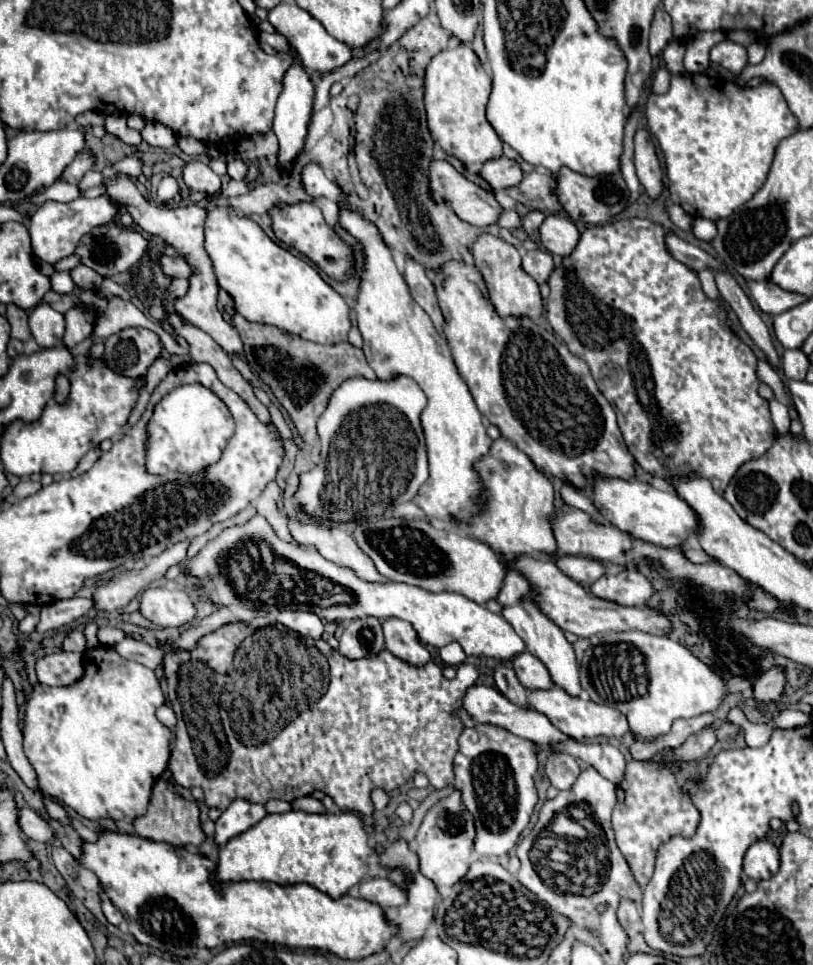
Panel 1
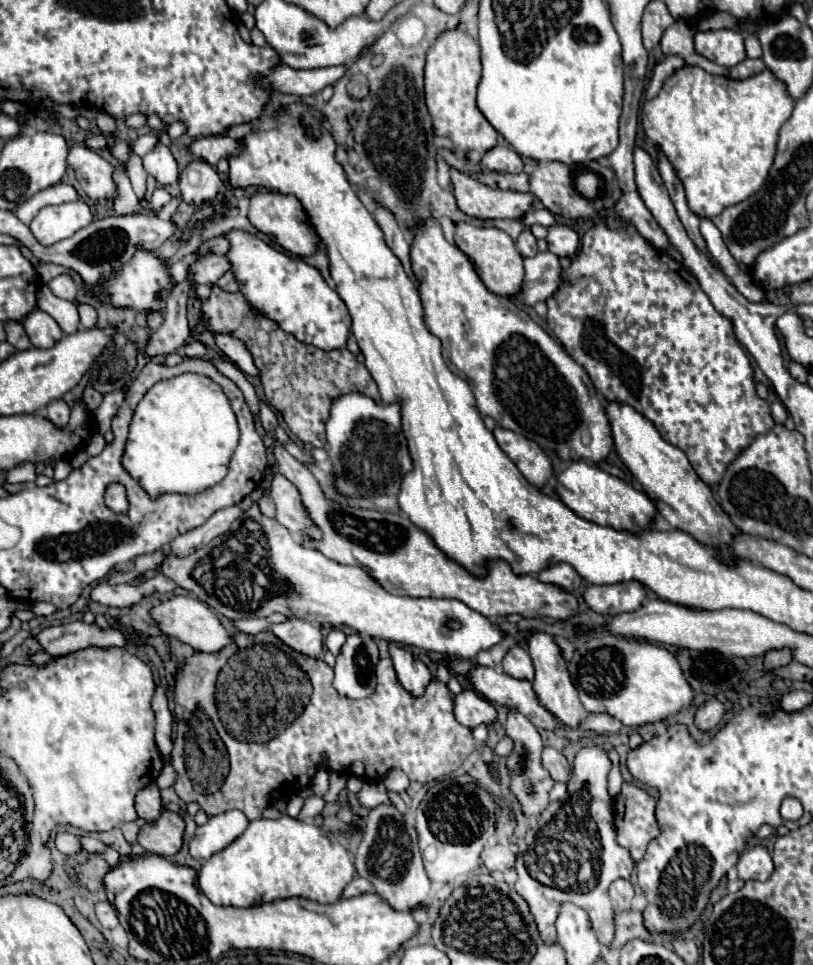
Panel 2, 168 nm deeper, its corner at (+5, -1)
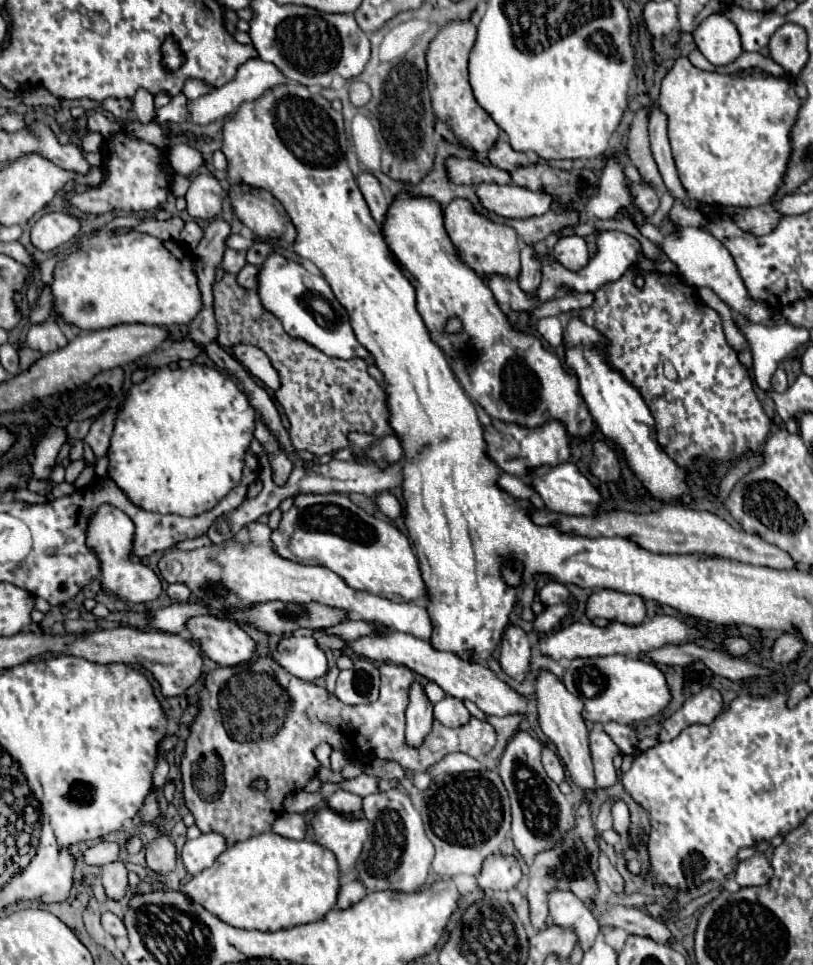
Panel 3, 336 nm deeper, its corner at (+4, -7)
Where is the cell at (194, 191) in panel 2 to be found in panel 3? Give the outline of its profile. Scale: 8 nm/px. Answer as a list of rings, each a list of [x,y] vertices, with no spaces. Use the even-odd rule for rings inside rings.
[[[199,174],[187,194],[187,212],[193,218],[213,220],[219,216],[222,210],[223,188],[215,176],[211,174]]]

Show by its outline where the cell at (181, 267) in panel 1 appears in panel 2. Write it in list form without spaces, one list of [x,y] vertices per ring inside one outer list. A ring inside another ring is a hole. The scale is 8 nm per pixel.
[[[206,254],[200,256],[194,264],[190,264],[188,272],[192,274],[194,284],[206,284],[206,286],[214,286],[214,282],[226,272],[230,270],[230,262],[226,260],[226,256],[216,256],[216,254]]]

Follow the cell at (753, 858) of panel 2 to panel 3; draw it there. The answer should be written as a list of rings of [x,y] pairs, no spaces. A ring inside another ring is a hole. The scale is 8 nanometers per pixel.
[[[753,854],[751,858],[737,864],[735,880],[739,886],[763,886],[771,880],[771,864],[764,854]]]

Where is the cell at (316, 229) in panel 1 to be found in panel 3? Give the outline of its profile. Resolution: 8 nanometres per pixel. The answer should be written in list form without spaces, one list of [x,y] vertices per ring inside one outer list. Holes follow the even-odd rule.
[[[233,184],[229,198],[235,216],[261,238],[281,238],[291,244],[295,240],[295,226],[291,224],[281,202],[267,190],[247,184]]]

